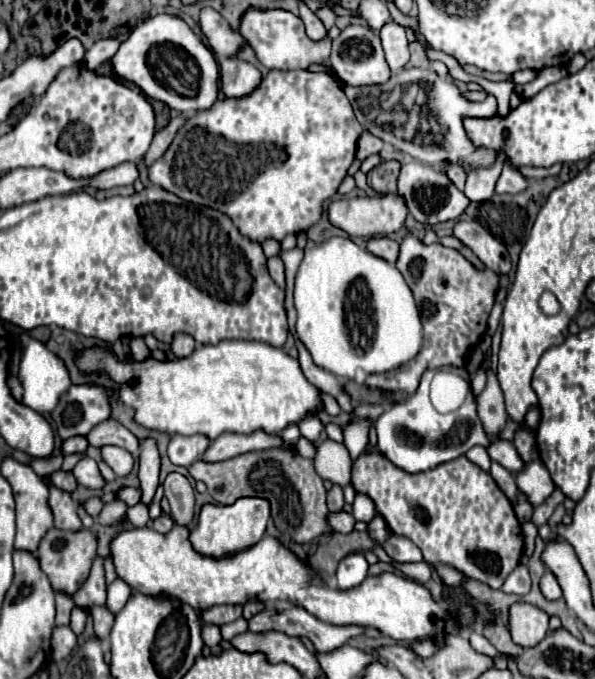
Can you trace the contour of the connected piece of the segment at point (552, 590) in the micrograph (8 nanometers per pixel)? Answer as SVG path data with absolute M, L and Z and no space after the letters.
M549 571L541 577L541 581L539 581L539 589L541 589L543 597L549 599L549 601L555 601L555 599L559 599L559 597L563 595L563 593L561 593L561 587L557 585L557 579L555 579L553 573L549 573Z

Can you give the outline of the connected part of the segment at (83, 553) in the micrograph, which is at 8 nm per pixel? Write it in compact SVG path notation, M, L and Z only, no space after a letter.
M85 527L79 531L49 529L37 549L37 559L41 563L41 569L47 573L53 591L61 591L61 593L69 593L69 595L75 595L77 589L89 577L95 555L97 555L97 537Z

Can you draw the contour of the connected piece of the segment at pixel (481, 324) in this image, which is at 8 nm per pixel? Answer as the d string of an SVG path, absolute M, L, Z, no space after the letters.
M411 233L405 235L399 245L397 269L403 273L415 295L425 331L425 343L413 361L407 361L389 373L367 375L365 383L375 389L405 391L407 395L413 395L425 369L439 369L445 365L465 367L471 349L487 331L487 319L495 303L499 277L489 269L487 275L481 275L457 249L443 247L441 243L425 245Z

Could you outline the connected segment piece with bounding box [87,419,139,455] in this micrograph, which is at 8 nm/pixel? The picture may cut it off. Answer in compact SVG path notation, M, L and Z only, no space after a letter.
M107 419L107 421L99 423L87 435L87 441L89 441L89 445L99 447L99 449L105 445L117 445L117 447L127 449L133 455L137 455L137 451L139 451L139 439L115 419Z

